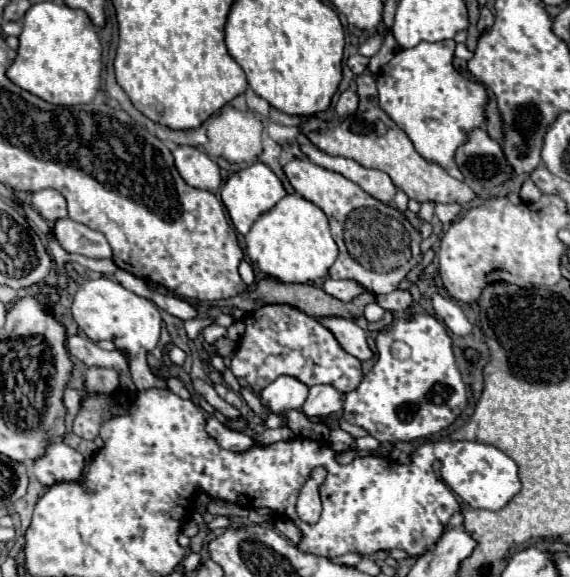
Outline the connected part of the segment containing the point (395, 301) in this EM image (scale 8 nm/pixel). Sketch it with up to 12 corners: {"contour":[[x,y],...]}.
{"contour":[[403,289],[377,295],[383,309],[405,311],[413,305],[413,297]]}

